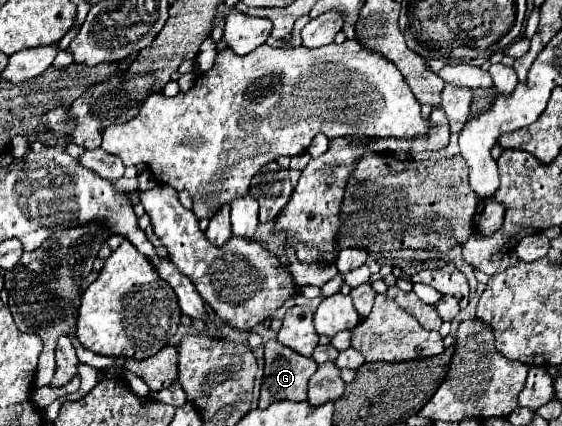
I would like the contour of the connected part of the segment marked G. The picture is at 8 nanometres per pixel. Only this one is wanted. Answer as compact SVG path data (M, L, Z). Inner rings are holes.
M269 339L265 343L265 377L261 385L259 409L267 409L275 401L307 401L307 383L309 377L317 371L317 363L311 357L303 357L293 349L281 345L277 339Z

